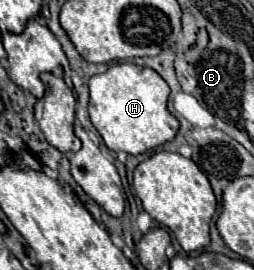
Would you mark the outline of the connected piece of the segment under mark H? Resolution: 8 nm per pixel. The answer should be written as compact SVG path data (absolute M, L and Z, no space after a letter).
M116 63L90 79L90 121L108 149L140 155L172 141L180 129L178 119L168 111L168 95L168 83L154 69L134 63Z

